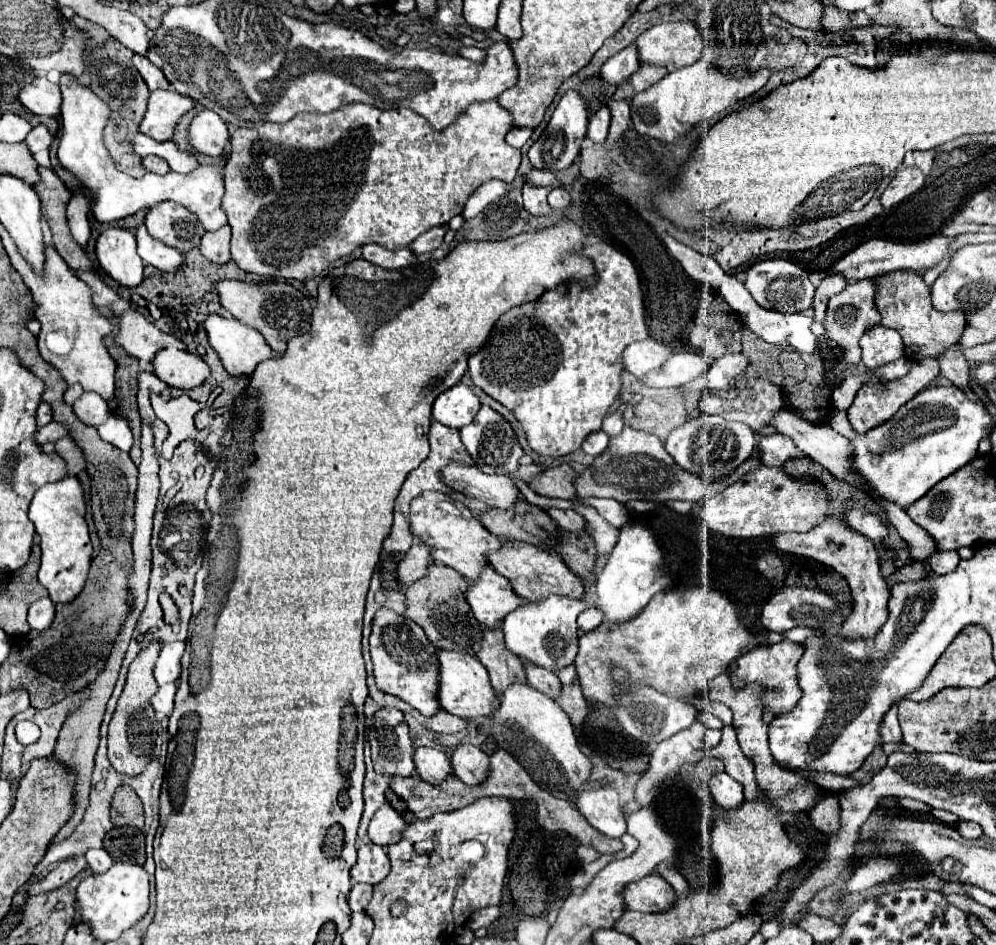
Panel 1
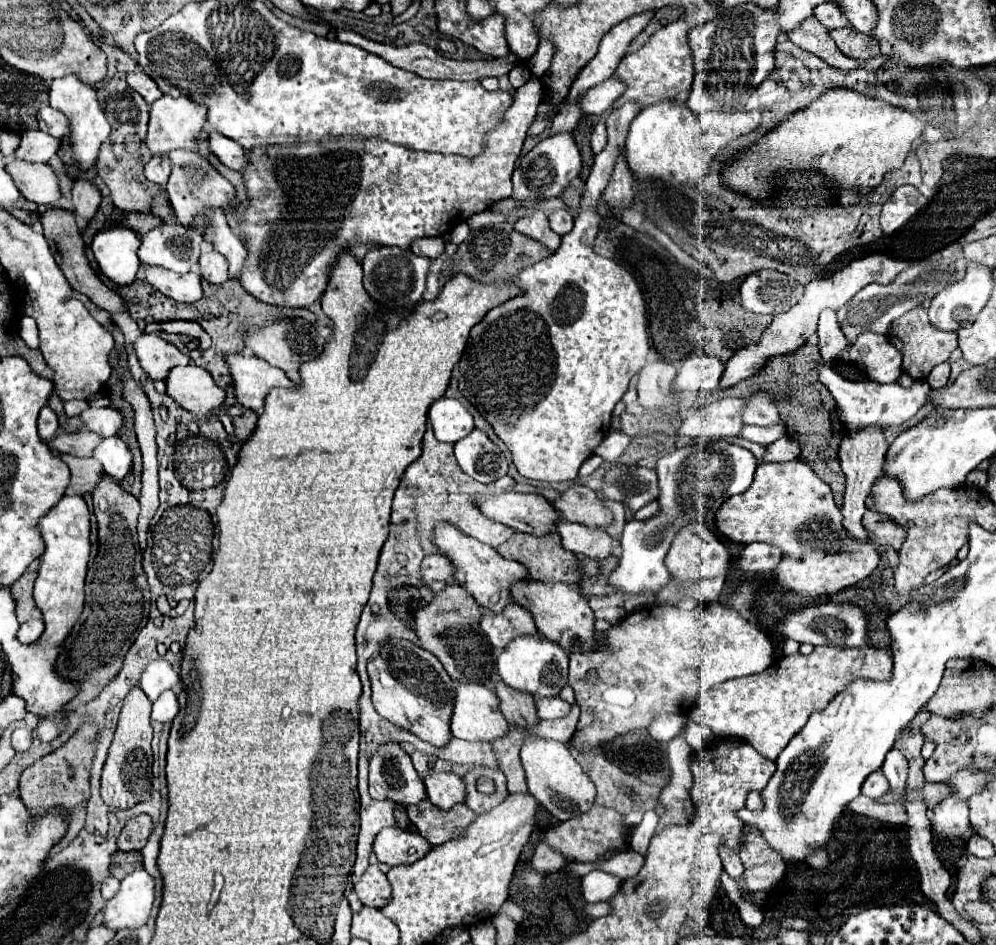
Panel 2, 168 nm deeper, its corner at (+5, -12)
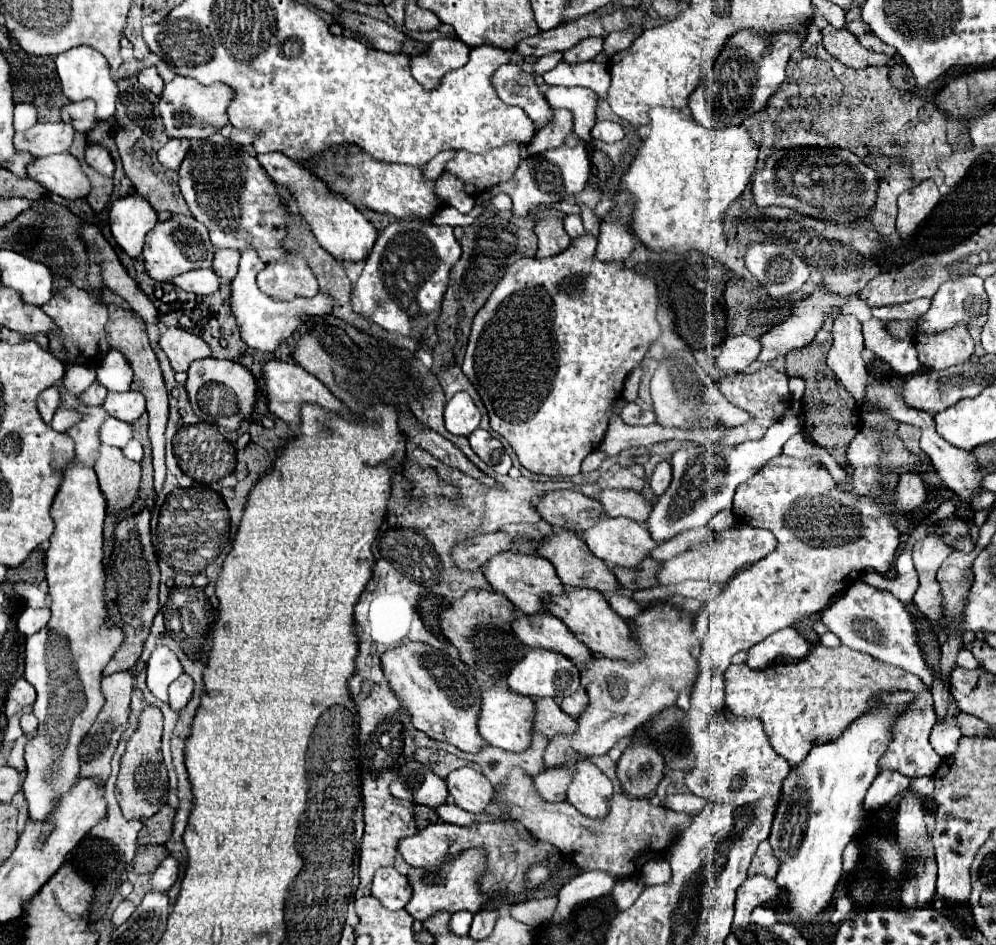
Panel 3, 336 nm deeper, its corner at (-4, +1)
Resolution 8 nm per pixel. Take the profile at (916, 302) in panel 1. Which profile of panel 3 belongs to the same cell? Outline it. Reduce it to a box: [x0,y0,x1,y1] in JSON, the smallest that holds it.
[915,324,975,370]

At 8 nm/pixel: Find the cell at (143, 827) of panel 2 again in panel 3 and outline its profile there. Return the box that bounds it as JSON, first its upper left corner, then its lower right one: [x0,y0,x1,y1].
[139,804,175,844]

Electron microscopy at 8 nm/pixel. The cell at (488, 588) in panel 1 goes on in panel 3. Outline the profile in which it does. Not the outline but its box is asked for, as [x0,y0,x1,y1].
[513,614,593,662]

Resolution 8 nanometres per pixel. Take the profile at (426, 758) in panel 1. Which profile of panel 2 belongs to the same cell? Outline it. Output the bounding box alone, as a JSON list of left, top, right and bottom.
[424,771,466,809]

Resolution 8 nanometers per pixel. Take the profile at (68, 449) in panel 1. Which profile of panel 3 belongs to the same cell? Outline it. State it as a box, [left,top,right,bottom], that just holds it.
[95,446,141,514]

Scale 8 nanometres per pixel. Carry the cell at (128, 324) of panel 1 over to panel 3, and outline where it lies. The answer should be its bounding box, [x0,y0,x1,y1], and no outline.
[159,328,211,372]

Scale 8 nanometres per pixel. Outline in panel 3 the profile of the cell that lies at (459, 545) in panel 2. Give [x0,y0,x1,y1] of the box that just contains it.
[483,552,565,614]

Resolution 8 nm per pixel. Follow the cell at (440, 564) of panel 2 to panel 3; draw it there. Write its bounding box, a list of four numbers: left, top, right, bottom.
[453,532,517,570]

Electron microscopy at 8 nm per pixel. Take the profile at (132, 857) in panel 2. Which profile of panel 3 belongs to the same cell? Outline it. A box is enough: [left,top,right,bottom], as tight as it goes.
[133,846,169,874]

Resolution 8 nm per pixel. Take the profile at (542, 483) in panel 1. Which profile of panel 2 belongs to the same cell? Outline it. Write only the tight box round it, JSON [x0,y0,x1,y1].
[552,485,612,527]

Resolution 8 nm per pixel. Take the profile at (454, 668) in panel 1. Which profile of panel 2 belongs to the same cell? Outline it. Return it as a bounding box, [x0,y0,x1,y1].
[450,681,508,741]

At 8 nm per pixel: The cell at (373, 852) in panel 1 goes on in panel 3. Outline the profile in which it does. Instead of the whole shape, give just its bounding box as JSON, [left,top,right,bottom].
[371,866,411,910]

